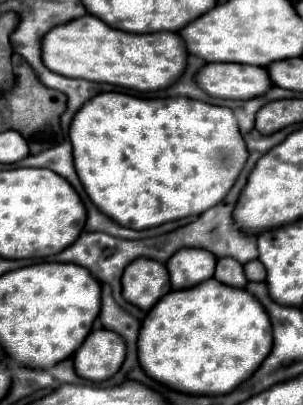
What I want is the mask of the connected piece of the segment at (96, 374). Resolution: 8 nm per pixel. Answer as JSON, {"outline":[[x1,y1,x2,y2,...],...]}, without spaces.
{"outline":[[106,329,92,331,74,355,76,373,90,381,110,379,126,359,124,339]]}

